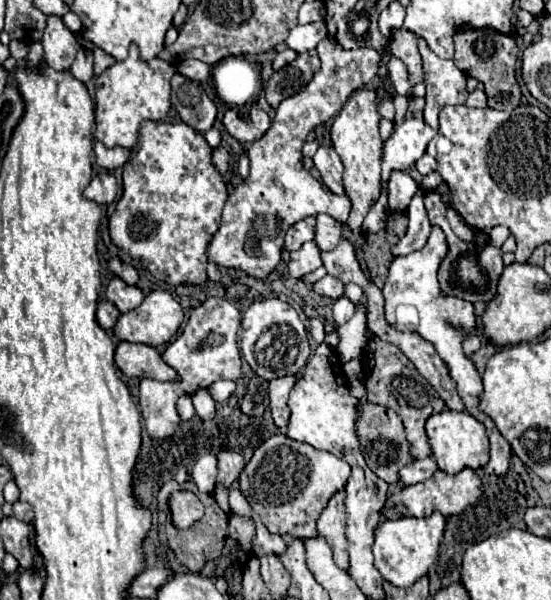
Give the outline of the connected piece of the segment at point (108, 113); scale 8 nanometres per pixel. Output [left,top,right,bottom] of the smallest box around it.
[93,44,175,148]

